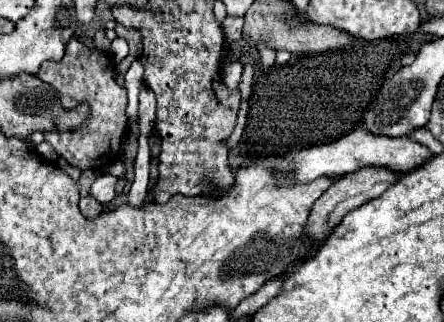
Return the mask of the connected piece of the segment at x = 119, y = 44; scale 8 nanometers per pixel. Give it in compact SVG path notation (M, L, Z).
M115 37L113 39L113 45L111 45L111 55L113 55L113 61L115 63L121 63L129 53L129 47L127 47L127 41L123 37Z

